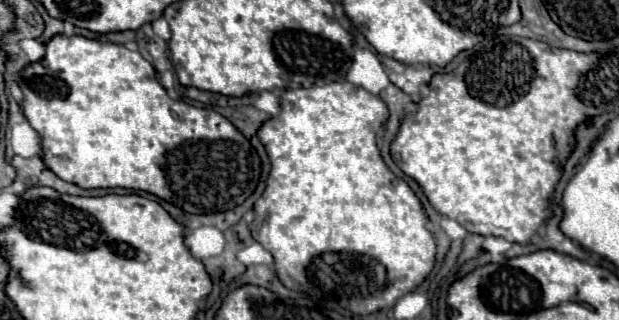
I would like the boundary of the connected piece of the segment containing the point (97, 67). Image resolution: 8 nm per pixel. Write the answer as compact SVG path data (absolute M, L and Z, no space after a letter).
M56 34L46 42L46 54L42 60L28 64L18 76L18 86L24 94L22 98L22 114L28 120L28 124L38 132L40 142L42 142L42 162L48 170L52 170L58 178L64 182L78 184L80 188L128 188L128 190L144 190L150 192L174 206L178 206L184 212L190 214L214 214L214 212L224 212L232 210L238 204L242 204L256 188L258 178L260 178L260 158L250 146L250 142L218 112L206 110L206 108L196 108L178 100L168 98L166 90L160 86L160 82L154 78L154 66L142 58L140 52L128 50L122 44L112 44L112 42L98 42L98 40L88 40L84 36L64 36Z

